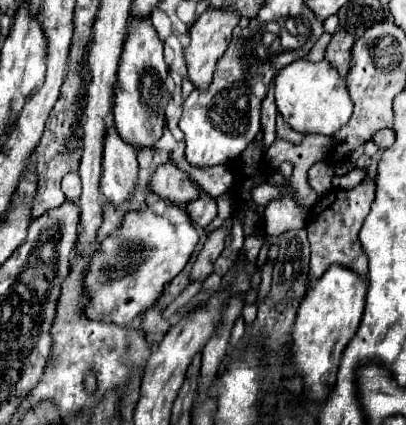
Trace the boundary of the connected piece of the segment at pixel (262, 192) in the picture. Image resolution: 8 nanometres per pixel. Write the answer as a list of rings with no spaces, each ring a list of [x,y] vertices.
[[[263,183],[262,185],[258,185],[251,191],[251,197],[254,199],[254,203],[262,203],[262,205],[268,205],[270,201],[274,201],[274,199],[278,199],[282,193],[280,193],[280,189],[275,187],[269,183]]]

